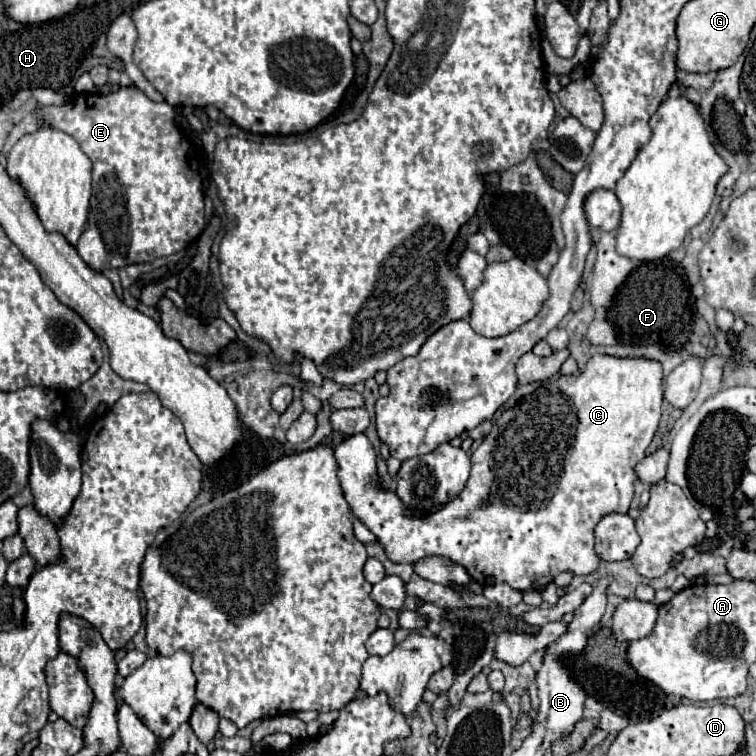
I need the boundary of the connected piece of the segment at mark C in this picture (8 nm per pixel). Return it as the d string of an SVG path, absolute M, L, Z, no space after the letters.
M594 355L584 373L550 379L504 411L490 435L472 453L472 471L462 493L432 513L410 513L394 491L380 485L376 453L364 433L338 443L334 455L338 461L338 479L352 515L376 535L378 545L382 545L390 561L412 565L426 557L442 557L454 565L462 565L480 585L508 583L522 593L542 591L562 571L586 575L598 567L594 527L608 513L628 513L634 497L634 469L646 457L646 449L660 423L660 413L660 363Z

